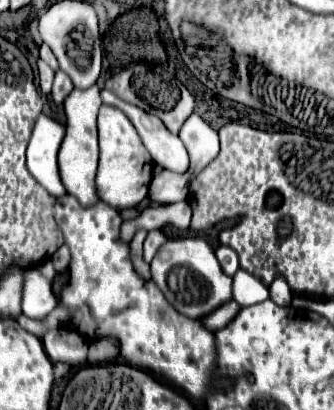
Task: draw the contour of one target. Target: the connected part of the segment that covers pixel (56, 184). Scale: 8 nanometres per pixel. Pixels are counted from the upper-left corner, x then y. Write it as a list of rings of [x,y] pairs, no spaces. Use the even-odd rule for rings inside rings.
[[[39,115],[27,147],[29,173],[53,195],[63,197],[67,191],[57,171],[57,153],[65,137],[65,127],[47,115]]]

